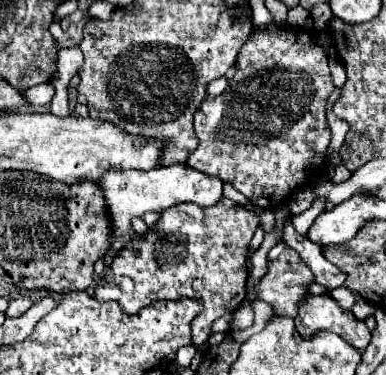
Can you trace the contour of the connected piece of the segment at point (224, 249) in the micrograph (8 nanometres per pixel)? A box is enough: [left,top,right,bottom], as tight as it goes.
[95,199,259,347]

